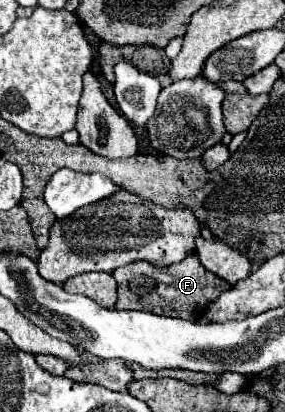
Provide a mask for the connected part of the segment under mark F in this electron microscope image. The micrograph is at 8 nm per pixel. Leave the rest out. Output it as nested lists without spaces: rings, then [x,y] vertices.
[[[193,253],[179,261],[173,267],[157,267],[147,261],[135,261],[127,267],[115,269],[113,277],[119,285],[119,299],[115,309],[137,309],[137,311],[151,311],[155,315],[173,315],[183,319],[193,319],[199,315],[207,303],[215,301],[223,291],[231,285],[227,281],[215,277],[207,269],[203,269],[199,257]]]

